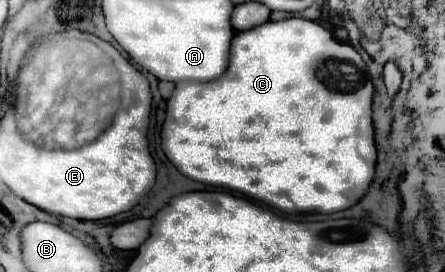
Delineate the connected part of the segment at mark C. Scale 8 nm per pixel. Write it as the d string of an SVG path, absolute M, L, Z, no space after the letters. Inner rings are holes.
M270 20L254 30L236 32L226 74L210 82L178 82L174 94L162 126L162 150L188 178L242 192L288 214L348 210L366 196L374 180L372 76L362 56L352 46L336 42L318 22Z

